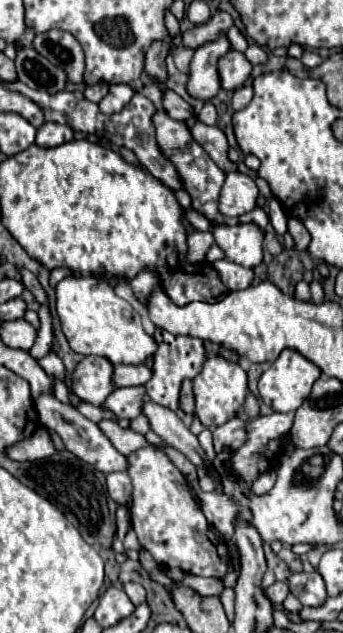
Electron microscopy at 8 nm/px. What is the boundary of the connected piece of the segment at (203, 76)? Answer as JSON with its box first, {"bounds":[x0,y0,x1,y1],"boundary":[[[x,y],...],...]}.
{"bounds":[188,33,230,101],"boundary":[[[226,33],[196,49],[190,63],[190,79],[188,79],[188,93],[192,97],[208,101],[222,89],[218,75],[218,61],[228,51],[230,51],[230,41]]]}

